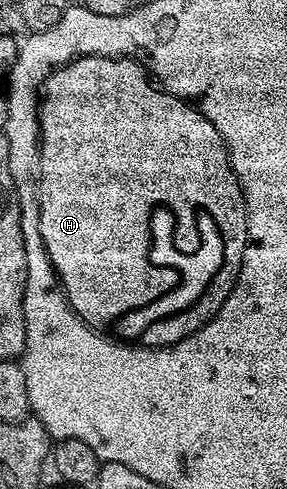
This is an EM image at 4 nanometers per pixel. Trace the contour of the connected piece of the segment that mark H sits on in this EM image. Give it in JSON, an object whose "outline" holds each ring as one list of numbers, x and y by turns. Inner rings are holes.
{"outline":[[91,54,79,56,72,62,58,67,46,80,44,87,44,101,38,111,38,129,40,131,40,149,42,159,36,171,38,175,38,203,40,204,40,236,44,236,44,248,48,252,50,262,54,265,57,281,60,283,70,307,84,319,89,326,106,328,109,324,117,323,118,319,129,310,134,310,144,304,152,304,160,296,173,290,182,278,172,274,172,264,161,262,158,266,150,265,150,249,148,249,148,212,154,202,168,202,176,208,178,216,182,218,182,194,190,194,196,202,206,202,212,212,226,210,228,216,240,224,246,224,246,210,240,210,240,202,246,202,242,195,242,185,234,175,230,163,230,154,222,142,220,132,203,115,197,106,184,98,178,98,165,88,159,88,152,81,147,67,130,56,107,56,104,54],[118,96,130,96,128,106,120,104]]}

